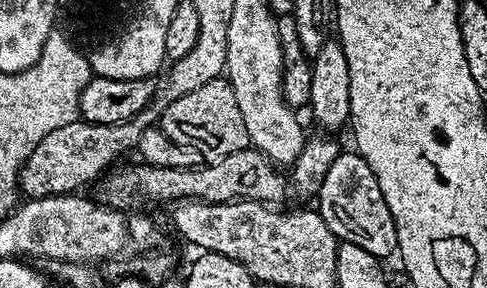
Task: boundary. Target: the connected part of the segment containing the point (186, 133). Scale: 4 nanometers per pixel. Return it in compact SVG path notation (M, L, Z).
M224 78L206 82L206 86L198 86L198 90L190 90L190 94L182 94L182 98L170 102L170 106L159 113L158 126L166 138L178 142L178 146L198 150L208 162L226 158L226 154L234 154L234 150L242 150L250 144L234 90Z

